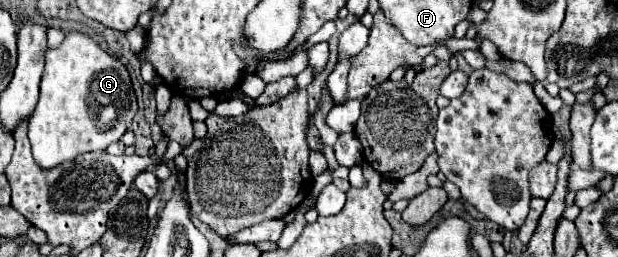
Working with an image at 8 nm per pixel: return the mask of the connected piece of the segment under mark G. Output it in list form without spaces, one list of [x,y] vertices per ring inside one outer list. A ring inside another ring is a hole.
[[[70,32],[60,48],[46,52],[40,100],[30,118],[32,156],[44,170],[74,160],[78,154],[106,150],[130,128],[138,110],[130,74],[112,54],[86,34]]]

